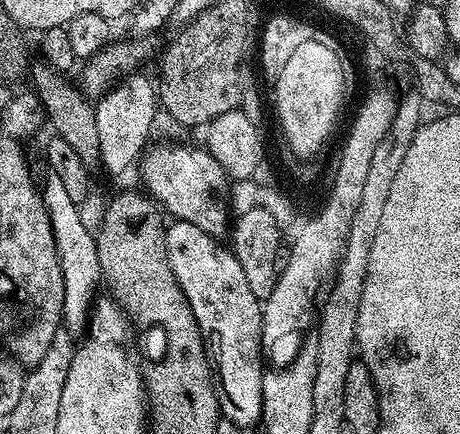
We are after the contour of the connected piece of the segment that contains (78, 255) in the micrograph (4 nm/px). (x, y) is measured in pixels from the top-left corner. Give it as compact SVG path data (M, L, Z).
M46 173L40 179L40 194L42 204L48 213L48 221L52 225L52 237L56 241L56 253L60 261L60 269L64 277L64 305L62 306L62 317L65 330L78 333L85 328L88 322L88 312L95 298L94 290L100 287L100 257L98 256L98 241L93 230L86 228L82 220L79 204L68 197L60 177L53 173Z

